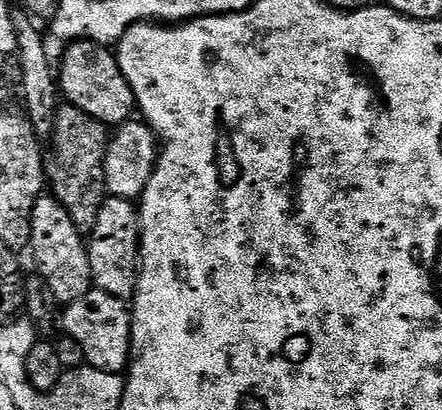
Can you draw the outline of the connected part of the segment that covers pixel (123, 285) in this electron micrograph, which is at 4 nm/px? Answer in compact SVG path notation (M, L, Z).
M108 195L97 214L97 226L87 244L91 279L100 292L108 292L127 302L134 297L139 281L139 209L136 201Z

